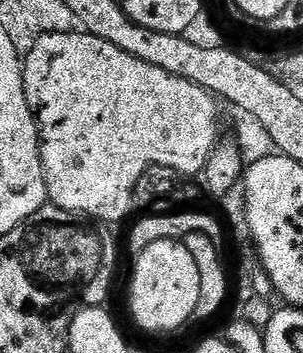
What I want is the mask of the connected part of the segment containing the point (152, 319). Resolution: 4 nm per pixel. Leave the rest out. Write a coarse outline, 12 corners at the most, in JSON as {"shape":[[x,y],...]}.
{"shape":[[186,242],[134,256],[131,315],[143,331],[192,322],[201,279]]}

